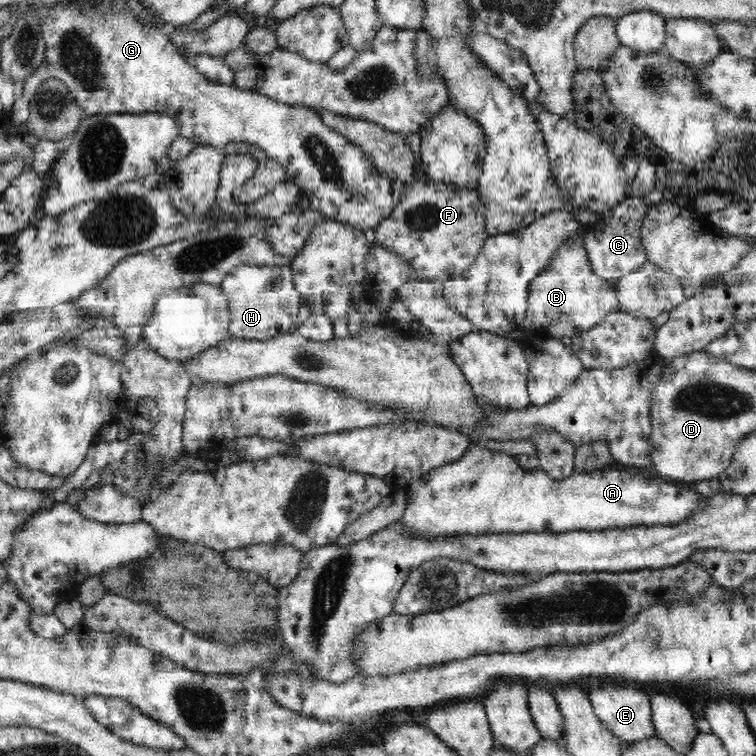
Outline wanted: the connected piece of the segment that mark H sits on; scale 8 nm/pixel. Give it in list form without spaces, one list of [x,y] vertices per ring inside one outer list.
[[[241,264],[224,278],[221,290],[228,299],[230,336],[240,339],[266,340],[288,334],[298,318],[300,293],[294,285],[292,267]]]

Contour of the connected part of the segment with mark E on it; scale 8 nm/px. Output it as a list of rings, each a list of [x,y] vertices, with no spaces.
[[[607,684],[598,690],[589,688],[586,691],[598,719],[608,731],[614,734],[614,737],[626,743],[636,743],[657,737],[649,692],[636,690],[634,685],[630,684],[622,687]]]

